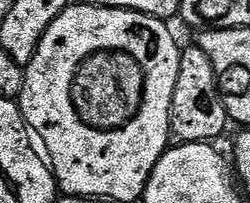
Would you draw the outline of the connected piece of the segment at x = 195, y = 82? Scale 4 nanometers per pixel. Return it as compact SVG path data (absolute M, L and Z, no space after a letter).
M198 44L184 48L179 54L177 87L173 87L171 104L171 135L180 145L189 143L211 143L226 131L229 118L223 106L223 96L219 94L219 84L213 71L213 63L201 52Z

